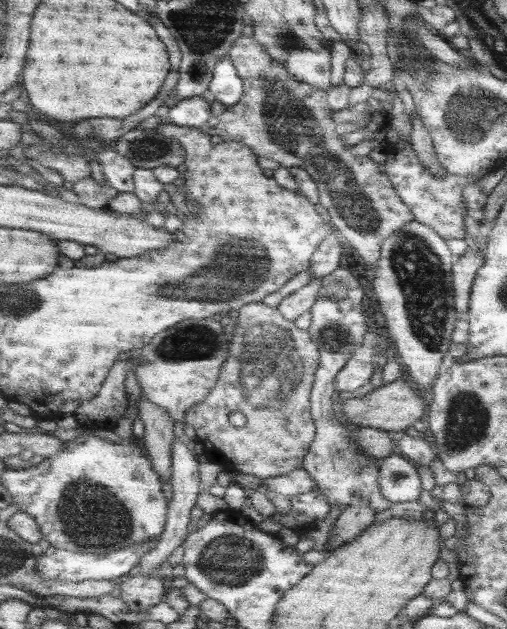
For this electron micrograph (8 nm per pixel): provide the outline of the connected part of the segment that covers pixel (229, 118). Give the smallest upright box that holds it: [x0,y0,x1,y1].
[208,36,414,272]

